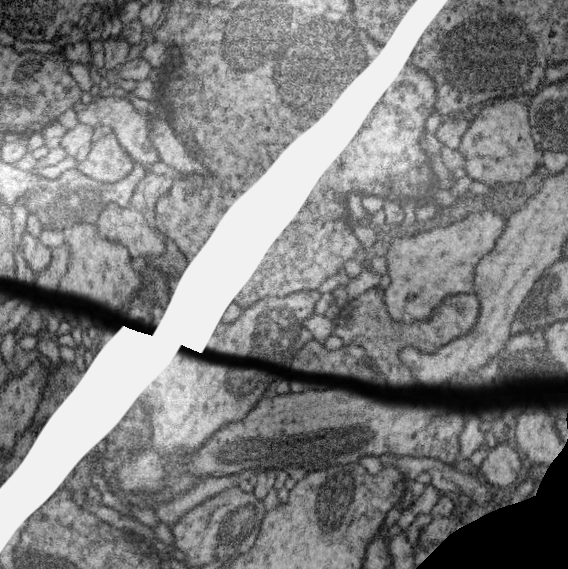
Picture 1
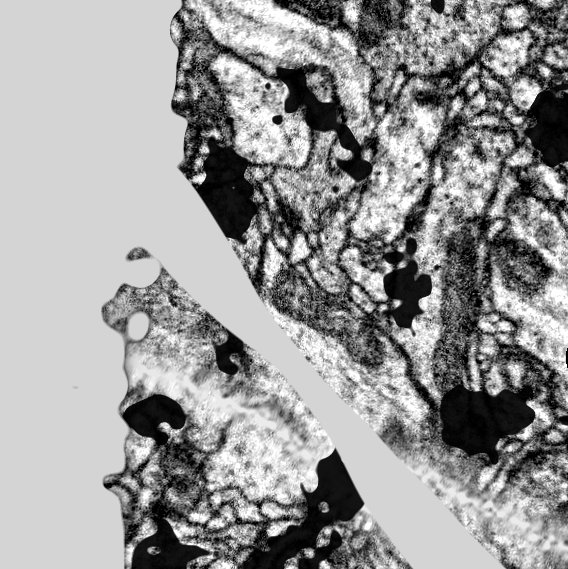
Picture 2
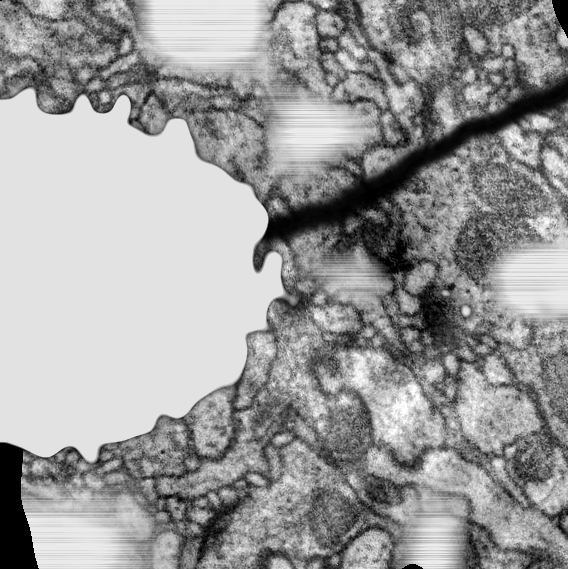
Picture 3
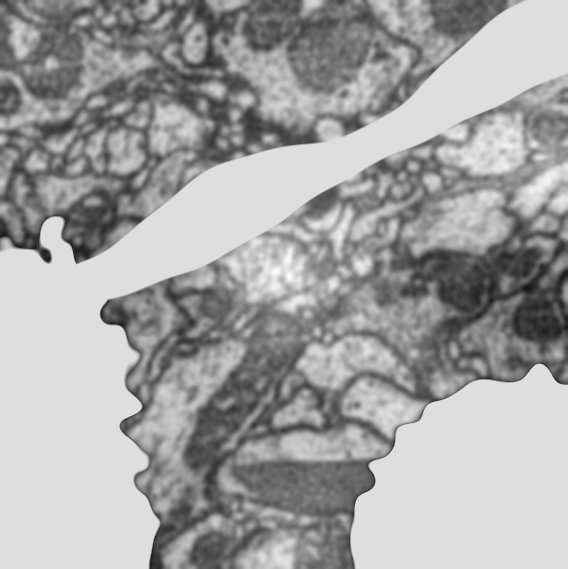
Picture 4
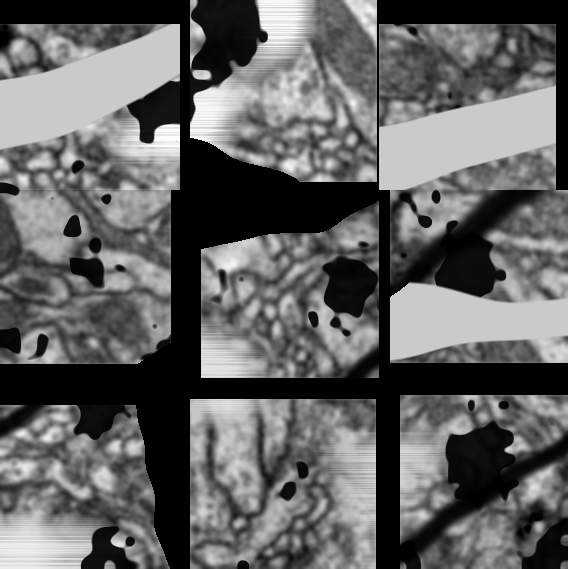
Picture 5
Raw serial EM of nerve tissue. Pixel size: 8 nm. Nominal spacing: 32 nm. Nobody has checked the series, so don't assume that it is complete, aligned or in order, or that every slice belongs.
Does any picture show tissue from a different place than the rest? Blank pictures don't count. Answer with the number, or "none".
none

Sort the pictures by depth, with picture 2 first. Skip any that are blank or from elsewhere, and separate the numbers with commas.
2, 1, 3, 4, 5

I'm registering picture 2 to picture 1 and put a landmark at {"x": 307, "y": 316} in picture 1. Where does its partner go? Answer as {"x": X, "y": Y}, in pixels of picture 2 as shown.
{"x": 287, "y": 259}

